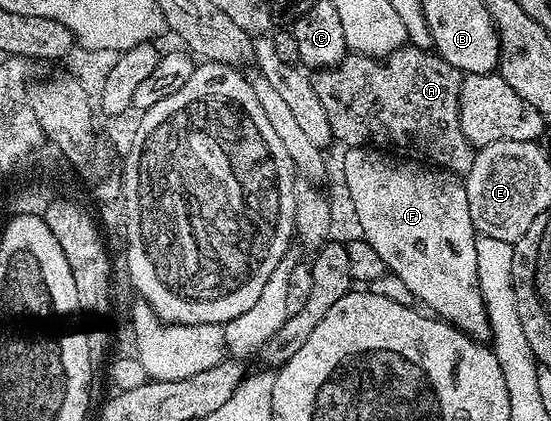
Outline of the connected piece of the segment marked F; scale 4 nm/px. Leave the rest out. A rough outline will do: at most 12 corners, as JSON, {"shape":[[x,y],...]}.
{"shape":[[350,147],[362,228],[415,302],[489,342],[465,184]]}

